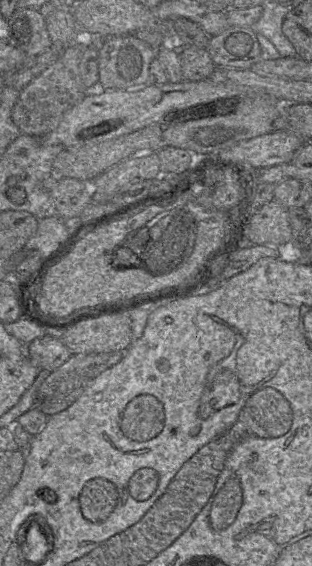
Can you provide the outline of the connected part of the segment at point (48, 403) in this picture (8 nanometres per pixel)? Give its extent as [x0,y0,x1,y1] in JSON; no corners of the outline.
[33,350,126,417]

